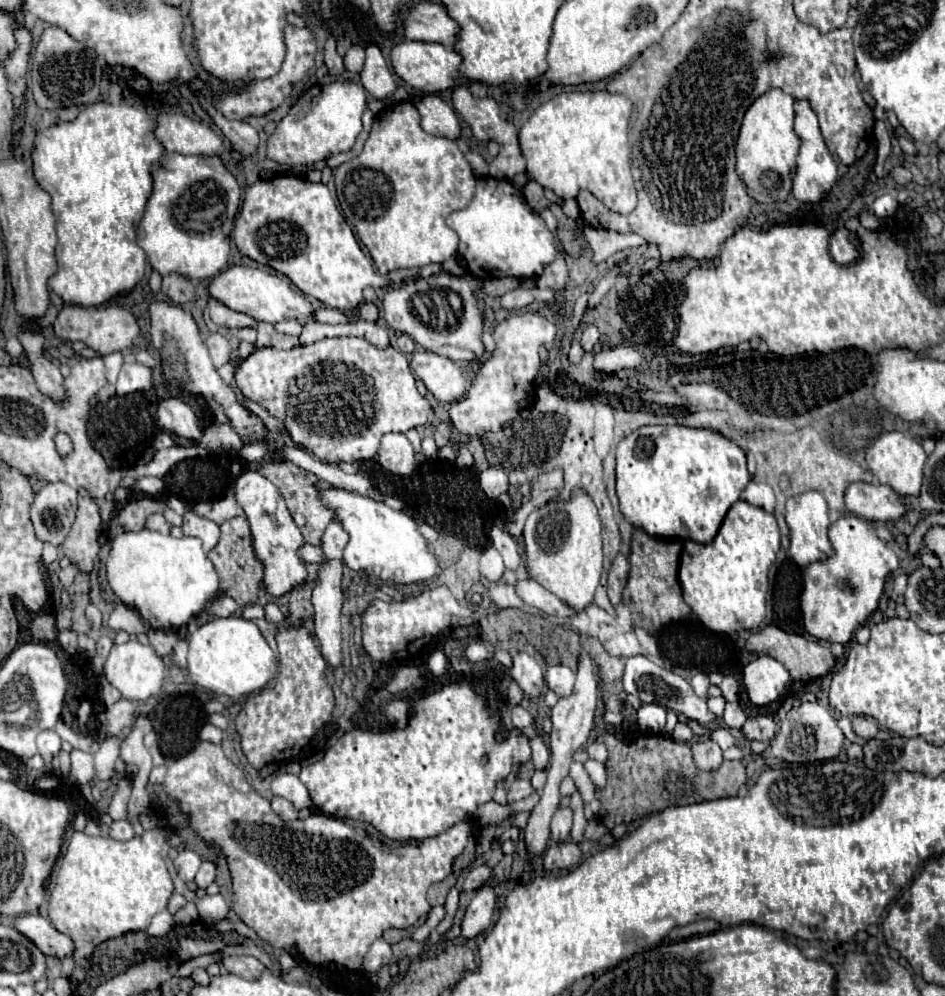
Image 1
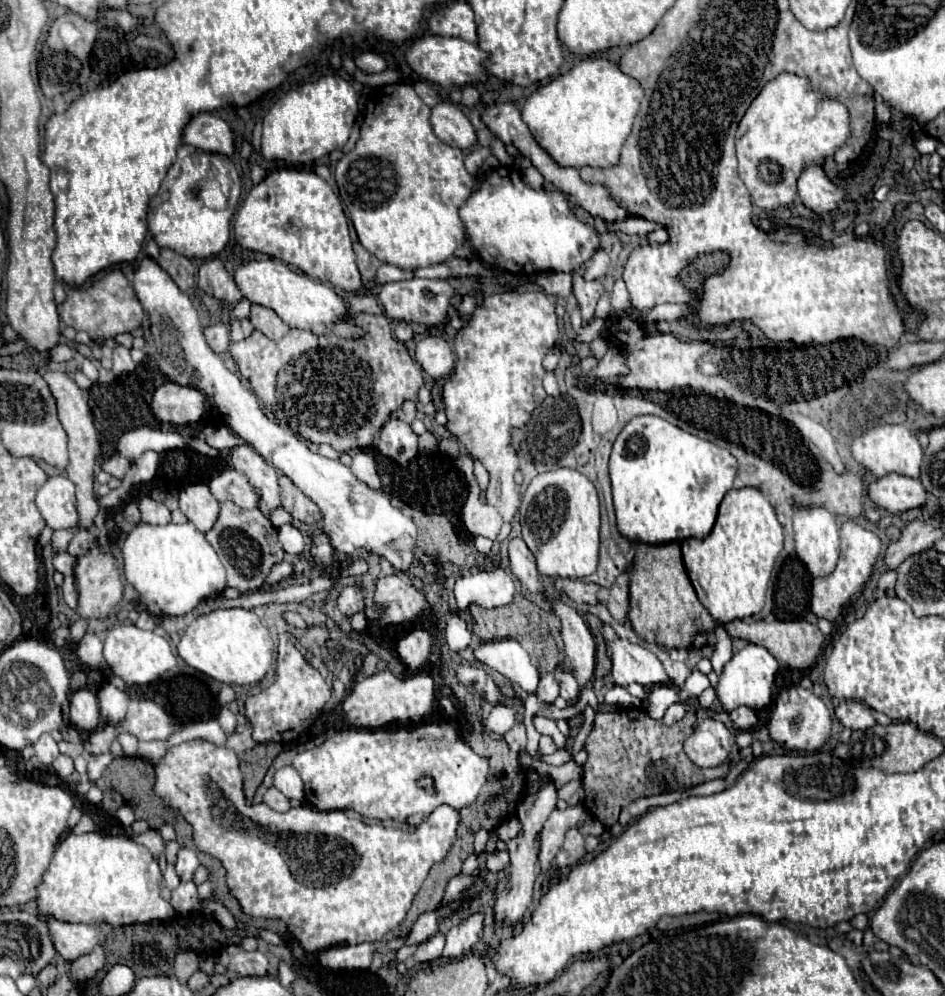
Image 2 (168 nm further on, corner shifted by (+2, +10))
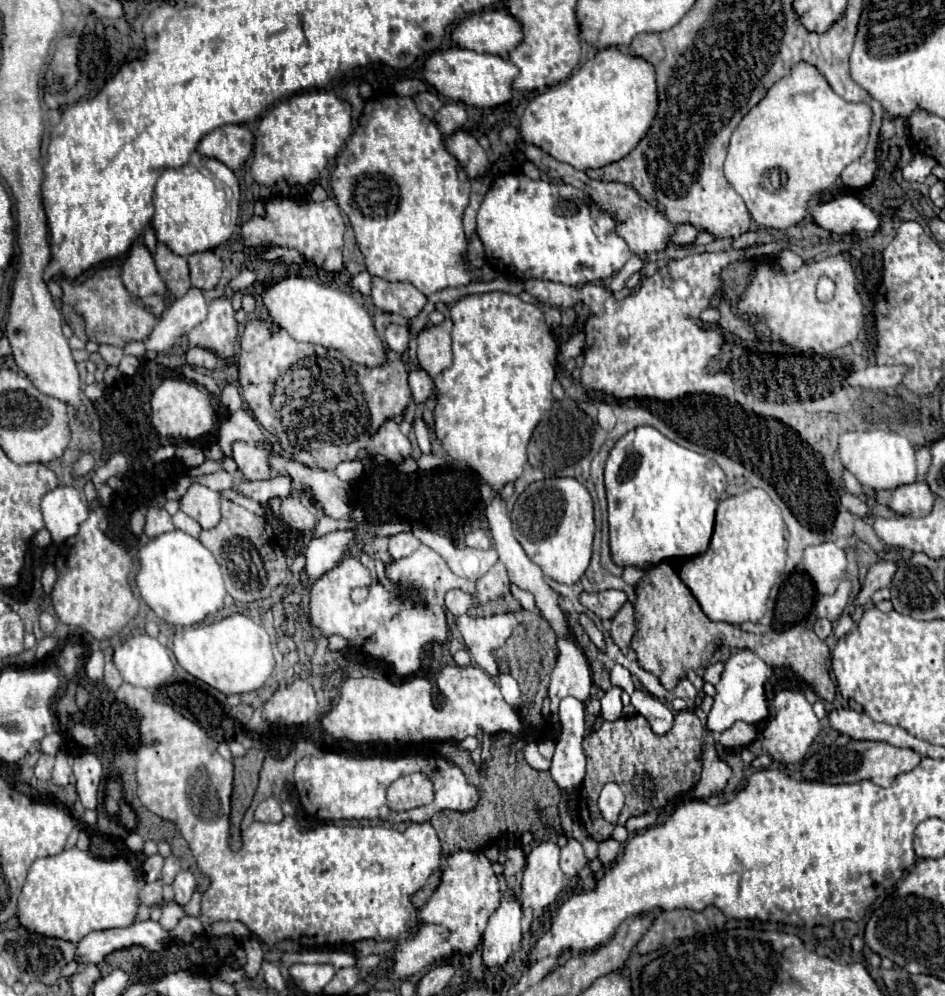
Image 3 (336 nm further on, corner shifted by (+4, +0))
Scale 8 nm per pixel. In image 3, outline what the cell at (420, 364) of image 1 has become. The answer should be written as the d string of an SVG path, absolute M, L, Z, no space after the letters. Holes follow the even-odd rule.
M448 323L428 327L418 335L418 361L420 361L420 367L430 377L440 375L440 371L452 365L450 325Z

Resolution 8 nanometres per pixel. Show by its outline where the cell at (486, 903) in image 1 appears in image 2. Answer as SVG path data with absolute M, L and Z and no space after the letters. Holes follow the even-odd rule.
M474 911L470 917L456 927L452 927L446 935L446 947L442 951L444 959L458 959L472 951L482 931L482 913Z

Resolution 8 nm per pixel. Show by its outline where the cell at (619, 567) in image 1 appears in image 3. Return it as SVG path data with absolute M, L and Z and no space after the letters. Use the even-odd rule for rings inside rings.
M626 601L622 609L612 617L612 625L610 625L610 635L614 643L622 649L622 653L628 651L632 633L634 633L634 607L630 601Z

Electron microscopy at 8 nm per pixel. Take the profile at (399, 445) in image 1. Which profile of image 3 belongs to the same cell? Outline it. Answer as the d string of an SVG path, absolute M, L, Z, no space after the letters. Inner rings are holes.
M390 419L372 437L372 451L386 457L388 461L400 465L412 455L412 445L406 435L400 433L398 425Z

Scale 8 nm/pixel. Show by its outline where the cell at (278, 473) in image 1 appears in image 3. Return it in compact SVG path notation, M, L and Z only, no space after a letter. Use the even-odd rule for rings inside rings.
M290 495L280 505L282 519L298 533L310 533L316 527L316 513L302 501L302 497Z

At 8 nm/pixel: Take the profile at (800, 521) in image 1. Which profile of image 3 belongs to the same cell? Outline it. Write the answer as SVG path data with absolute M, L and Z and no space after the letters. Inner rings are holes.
M834 541L806 547L802 563L820 595L832 595L846 573L846 553Z

